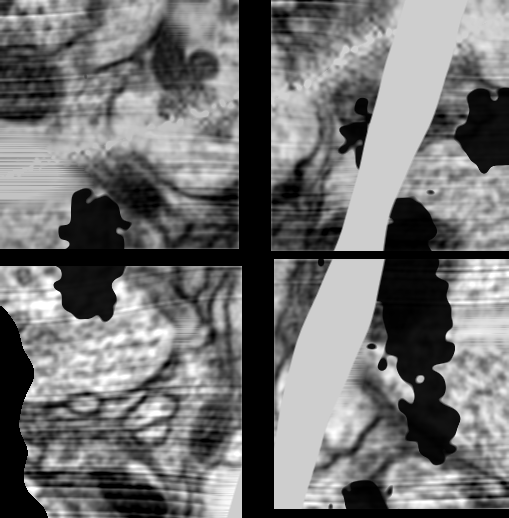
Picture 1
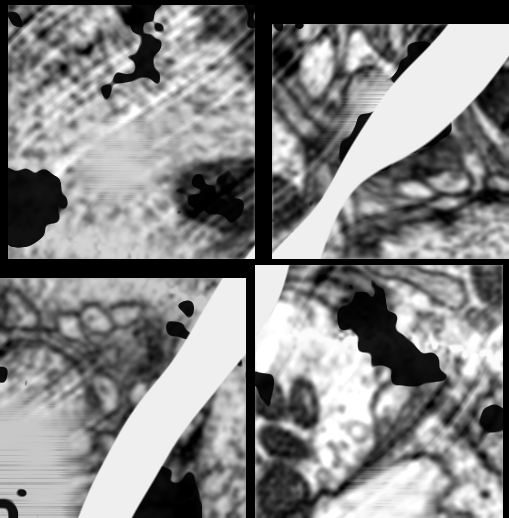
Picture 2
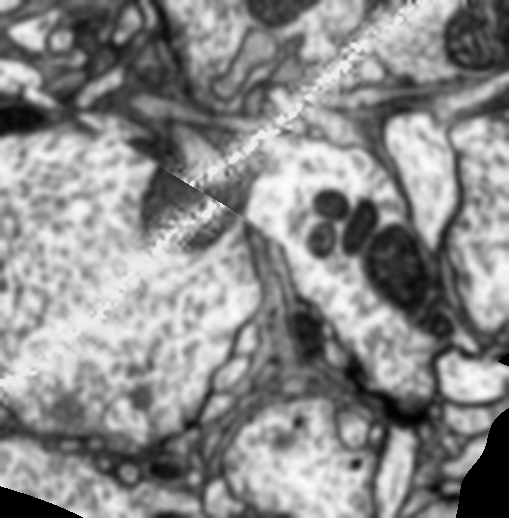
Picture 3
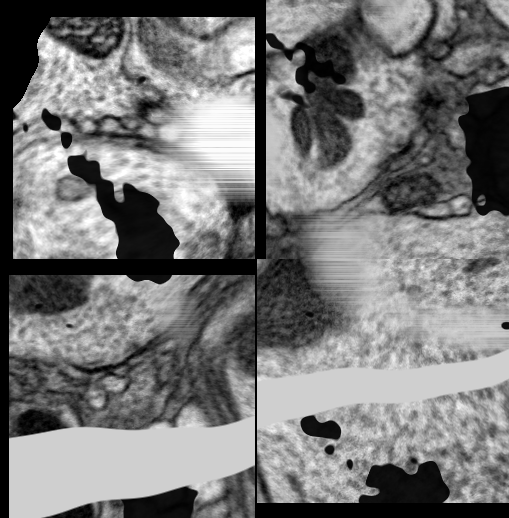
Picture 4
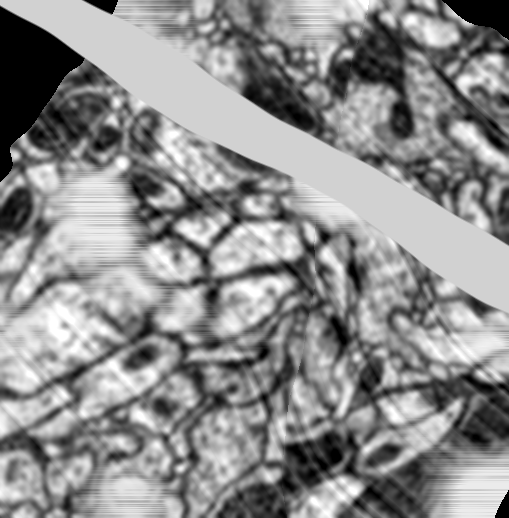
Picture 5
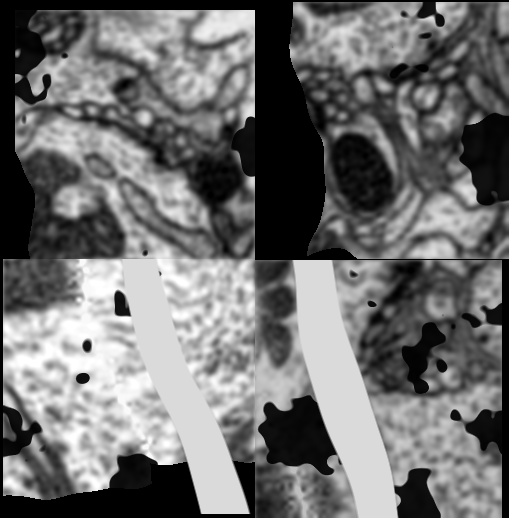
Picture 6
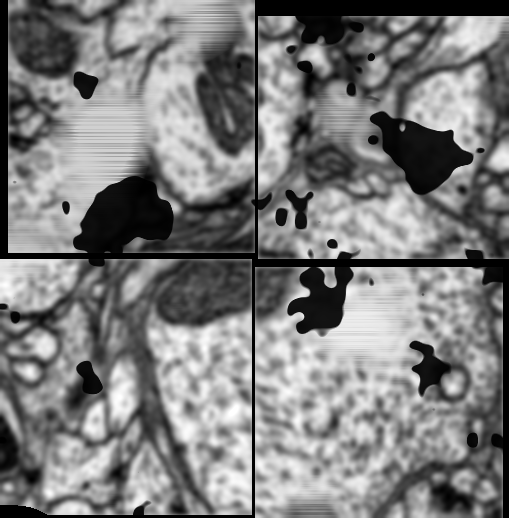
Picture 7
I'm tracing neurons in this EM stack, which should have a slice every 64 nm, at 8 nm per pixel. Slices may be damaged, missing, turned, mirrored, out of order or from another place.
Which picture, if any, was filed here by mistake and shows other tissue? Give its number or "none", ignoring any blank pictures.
5

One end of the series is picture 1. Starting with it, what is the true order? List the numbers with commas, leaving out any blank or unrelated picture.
1, 7, 4, 6, 2, 3

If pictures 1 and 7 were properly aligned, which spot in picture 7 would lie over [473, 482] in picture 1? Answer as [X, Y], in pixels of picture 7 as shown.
[180, 495]

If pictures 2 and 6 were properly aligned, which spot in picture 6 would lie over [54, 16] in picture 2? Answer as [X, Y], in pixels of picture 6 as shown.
[243, 383]

